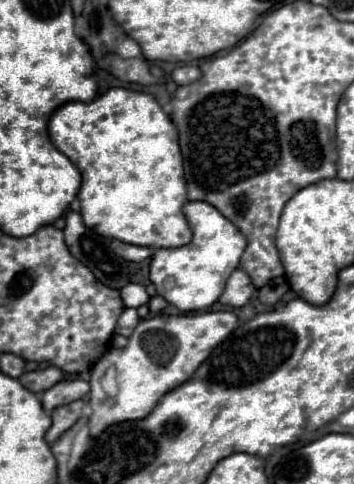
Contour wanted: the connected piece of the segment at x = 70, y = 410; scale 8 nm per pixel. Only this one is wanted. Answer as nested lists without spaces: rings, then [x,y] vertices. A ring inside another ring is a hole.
[[[72,401],[70,405],[62,405],[52,411],[52,427],[46,433],[46,441],[52,445],[64,435],[80,417],[84,415],[84,401]]]

